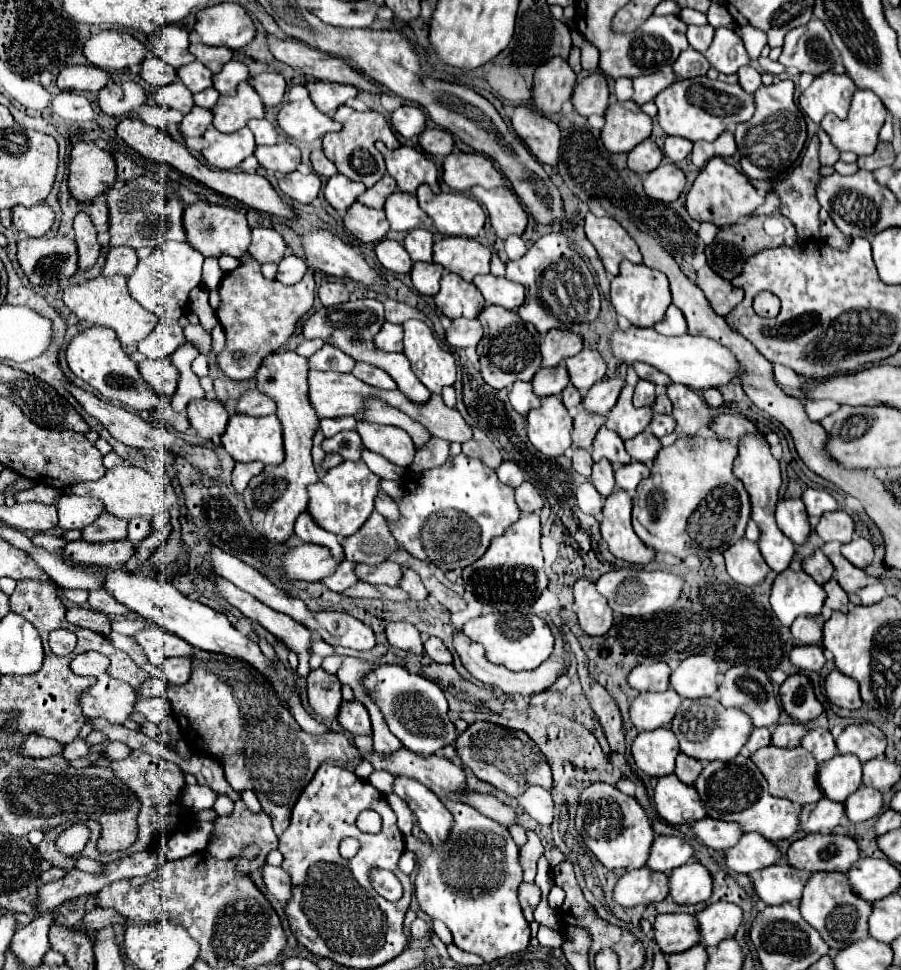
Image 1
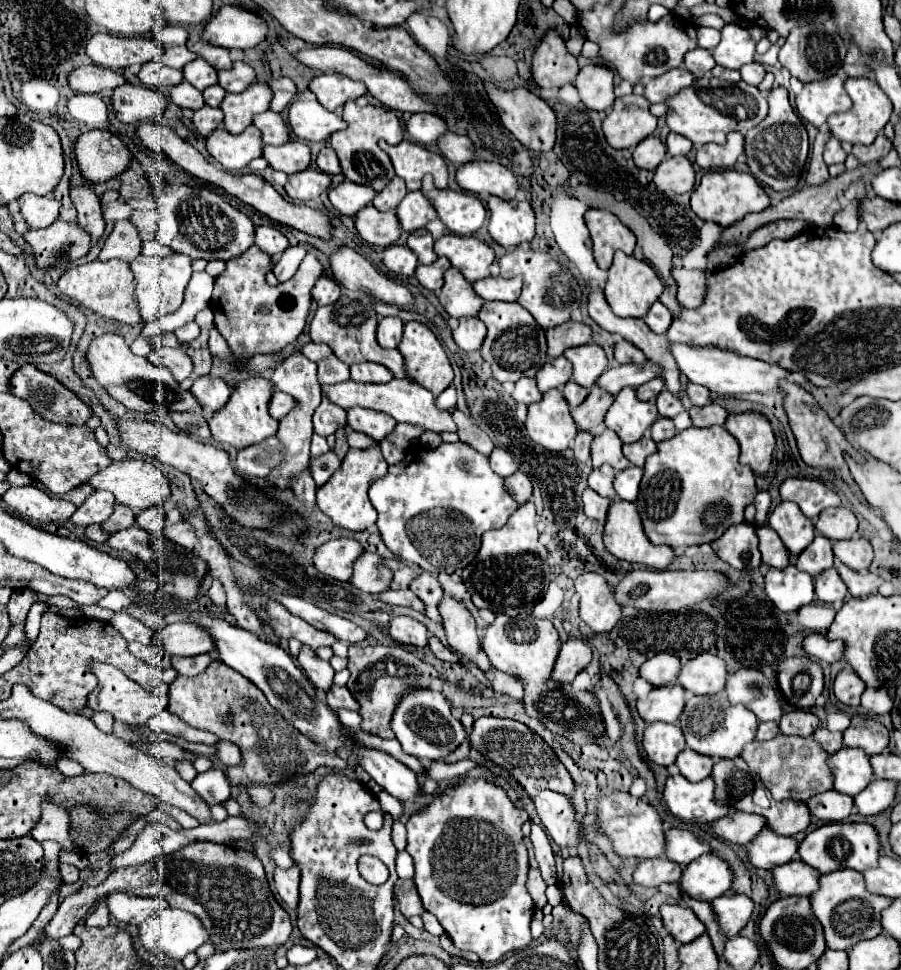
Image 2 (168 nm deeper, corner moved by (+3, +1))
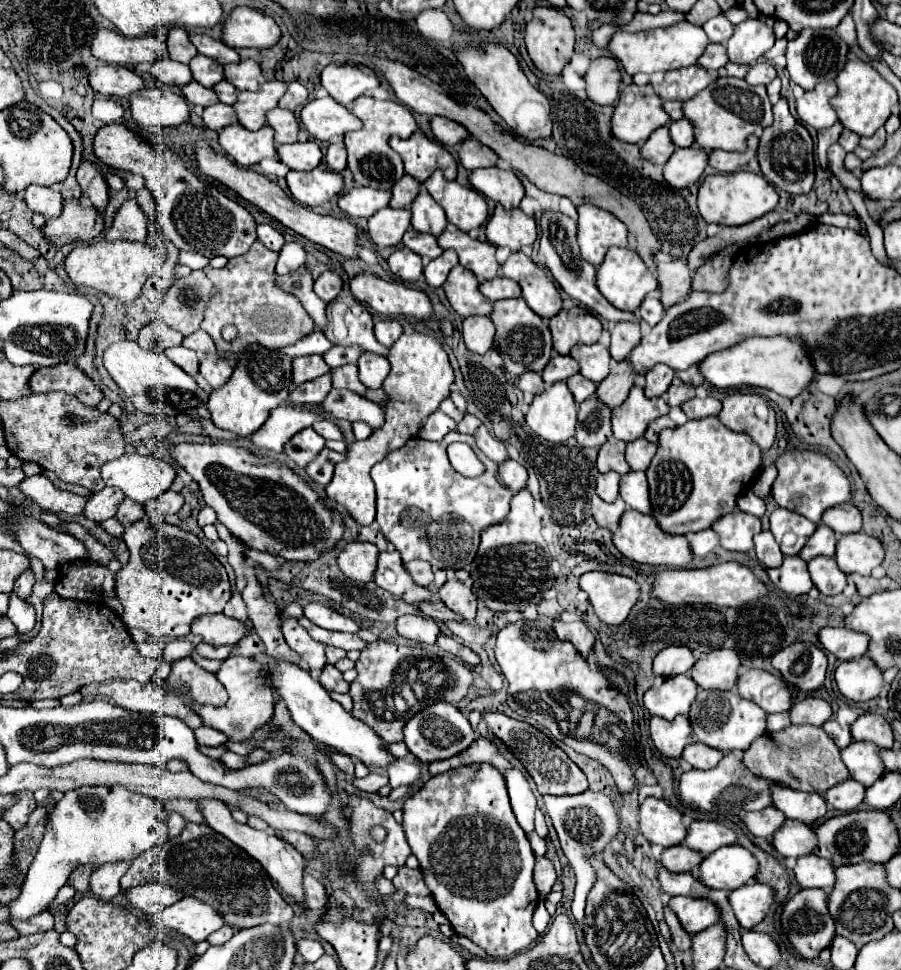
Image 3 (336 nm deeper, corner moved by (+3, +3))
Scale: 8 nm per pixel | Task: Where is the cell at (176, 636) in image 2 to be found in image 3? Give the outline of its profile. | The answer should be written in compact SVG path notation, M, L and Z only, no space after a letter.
M216 613L196 617L196 621L192 621L192 633L202 635L202 639L212 645L230 645L248 635L248 625L224 613Z

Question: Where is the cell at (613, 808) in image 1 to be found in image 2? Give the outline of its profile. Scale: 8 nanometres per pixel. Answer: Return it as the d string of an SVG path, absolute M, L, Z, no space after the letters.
M622 791L600 795L600 799L596 801L596 817L600 831L610 839L614 853L622 859L652 859L664 855L662 819L658 817L656 809L644 799L632 797L630 793Z

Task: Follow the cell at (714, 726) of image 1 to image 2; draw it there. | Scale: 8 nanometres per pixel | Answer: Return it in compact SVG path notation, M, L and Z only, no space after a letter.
M722 691L708 697L690 697L676 725L682 729L686 737L686 745L692 751L700 755L708 755L716 761L722 757L740 755L742 747L754 739L758 729L758 719L744 705L730 705L726 699L726 693Z

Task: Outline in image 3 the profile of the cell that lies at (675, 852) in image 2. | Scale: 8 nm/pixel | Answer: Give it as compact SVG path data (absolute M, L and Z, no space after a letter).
M694 821L684 839L684 845L704 855L710 855L716 849L724 845L734 845L734 843L736 843L734 829L722 825L720 821Z

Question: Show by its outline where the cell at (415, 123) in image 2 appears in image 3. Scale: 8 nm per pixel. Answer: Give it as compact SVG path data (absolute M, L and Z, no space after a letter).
M432 117L430 125L432 125L434 139L440 141L442 145L458 145L460 141L466 141L470 137L468 129L460 127L456 121L446 117Z

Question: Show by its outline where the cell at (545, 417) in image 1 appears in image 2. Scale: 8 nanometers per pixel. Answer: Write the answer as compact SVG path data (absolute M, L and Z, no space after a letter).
M558 389L546 391L542 401L528 405L528 437L548 451L564 451L576 437L568 403Z

